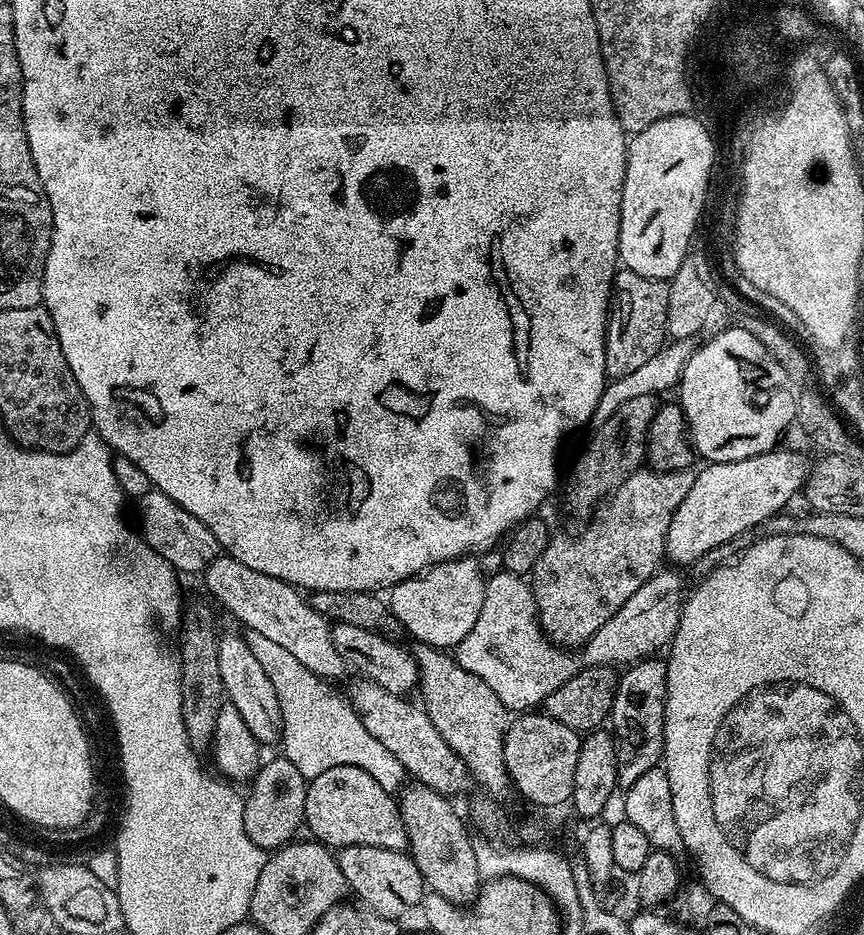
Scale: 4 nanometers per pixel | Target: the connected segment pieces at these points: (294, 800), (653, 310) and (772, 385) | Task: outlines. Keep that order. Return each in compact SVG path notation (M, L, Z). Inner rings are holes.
M283 756L270 761L267 759L261 765L251 781L253 790L245 797L243 810L246 834L256 846L265 852L275 851L289 843L298 828L303 827L307 781L300 770Z
M627 270L617 271L612 280L612 298L608 310L608 328L604 332L606 350L605 373L613 381L633 374L638 366L643 366L660 348L665 346L668 336L666 310L670 290L667 280L642 278Z
M731 326L731 328L724 328L717 334L713 340L708 340L704 345L697 347L693 351L692 356L685 364L684 372L680 376L678 383L678 391L680 390L680 397L678 397L678 403L680 409L684 411L684 417L688 423L688 435L690 437L690 443L694 449L695 455L704 459L704 462L708 464L721 464L722 462L738 462L739 460L745 460L746 458L754 458L760 456L764 452L773 451L777 447L776 444L780 440L780 435L787 430L788 427L793 427L794 419L796 417L796 399L789 399L788 388L782 382L781 372L776 368L772 369L772 364L767 364L760 358L757 359L756 354L759 351L758 345L752 340L750 336L744 335L744 329L740 329L737 326ZM754 365L755 374L749 370L750 366Z

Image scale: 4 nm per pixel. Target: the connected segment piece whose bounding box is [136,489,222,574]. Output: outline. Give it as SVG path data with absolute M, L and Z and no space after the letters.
M152 489L137 499L140 536L148 548L154 549L179 573L205 571L221 555L222 549L214 534L198 518L178 505L169 495Z

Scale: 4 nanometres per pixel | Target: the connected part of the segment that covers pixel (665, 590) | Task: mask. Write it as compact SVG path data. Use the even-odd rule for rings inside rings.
M666 568L659 569L655 575L651 577L651 579L647 580L642 586L638 588L623 603L622 609L618 610L617 614L612 615L607 622L605 622L596 632L589 638L587 643L580 645L579 648L573 649L570 651L569 649L561 648L559 645L556 645L544 632L543 628L540 626L539 615L536 611L536 603L533 600L532 589L529 586L529 583L521 576L516 576L512 572L505 572L501 570L496 574L489 575L487 580L485 581L484 592L483 592L483 600L482 600L482 611L478 614L478 619L474 622L474 627L470 630L469 634L466 634L466 638L462 640L459 644L456 645L454 649L454 655L456 657L456 661L464 670L470 671L472 674L478 675L484 682L486 682L486 686L490 687L490 690L494 691L499 698L499 701L504 704L505 709L509 711L514 710L513 712L525 712L530 709L539 707L550 694L554 692L559 686L562 686L563 682L568 682L570 678L574 676L576 673L580 673L584 669L593 668L596 665L606 665L606 666L621 666L620 664L624 664L623 666L628 666L633 663L637 663L638 661L651 657L654 652L658 649L661 650L664 647L667 647L672 638L676 634L678 622L681 618L681 610L683 608L684 601L684 589L682 590L682 580L681 578L674 572L670 570L666 570Z

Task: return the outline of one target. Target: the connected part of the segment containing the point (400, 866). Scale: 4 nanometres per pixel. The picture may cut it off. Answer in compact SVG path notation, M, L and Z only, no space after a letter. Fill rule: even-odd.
M346 846L335 853L338 866L342 870L342 878L345 885L357 896L363 907L369 908L380 916L391 918L403 917L403 912L408 912L412 907L419 905L426 895L424 876L418 870L418 866L412 861L407 851L395 852L378 846Z

